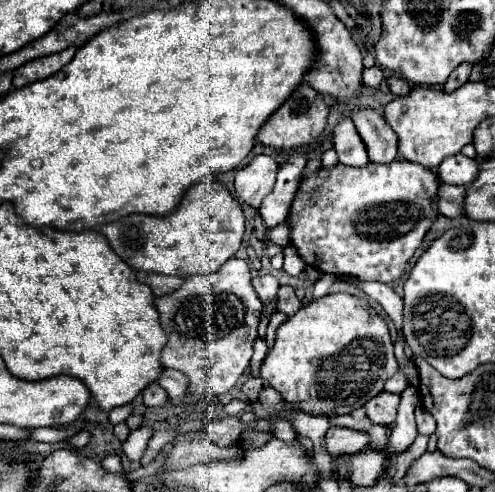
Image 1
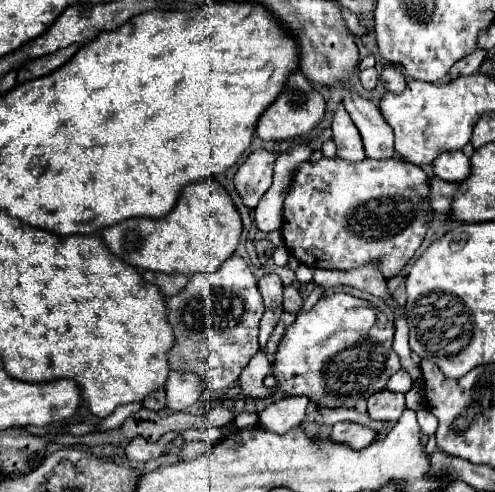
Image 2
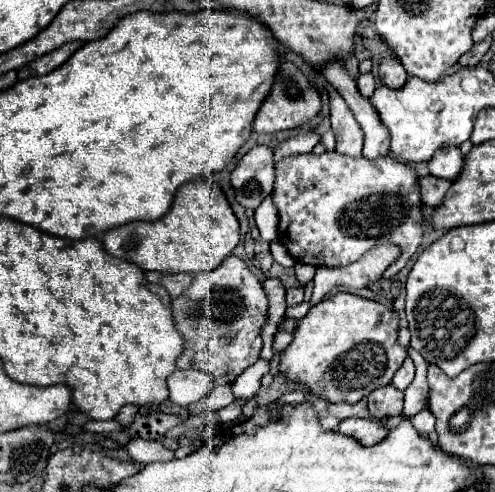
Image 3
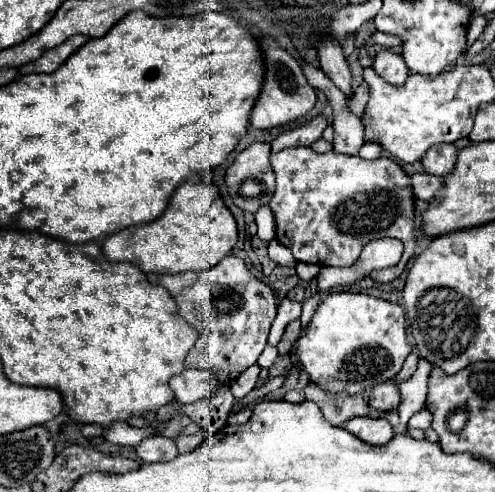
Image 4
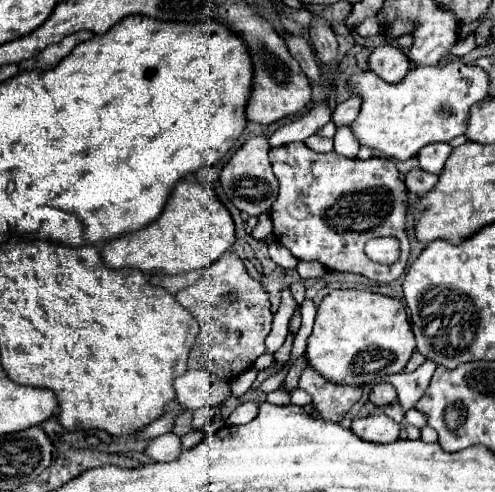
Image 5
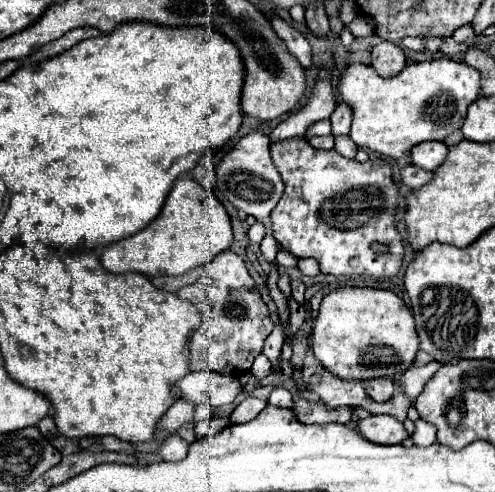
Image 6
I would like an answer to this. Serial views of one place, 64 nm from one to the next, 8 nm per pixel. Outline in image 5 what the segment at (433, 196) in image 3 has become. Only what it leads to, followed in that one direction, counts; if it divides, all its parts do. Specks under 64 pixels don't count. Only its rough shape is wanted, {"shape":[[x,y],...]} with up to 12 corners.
{"shape":[[410,170],[406,174],[408,190],[424,196],[438,182],[438,176],[424,170]]}

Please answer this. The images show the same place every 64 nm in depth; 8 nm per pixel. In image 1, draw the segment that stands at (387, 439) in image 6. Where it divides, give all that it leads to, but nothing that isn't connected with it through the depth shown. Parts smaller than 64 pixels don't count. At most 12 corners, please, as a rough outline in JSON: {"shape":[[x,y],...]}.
{"shape":[[340,426],[326,432],[330,456],[352,456],[368,444],[364,432]]}

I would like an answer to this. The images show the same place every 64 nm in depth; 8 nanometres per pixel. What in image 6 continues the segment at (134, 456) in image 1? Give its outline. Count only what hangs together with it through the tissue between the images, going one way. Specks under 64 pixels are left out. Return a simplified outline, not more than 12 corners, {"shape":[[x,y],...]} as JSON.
{"shape":[[168,436],[156,450],[162,460],[176,462],[188,454],[188,442]]}

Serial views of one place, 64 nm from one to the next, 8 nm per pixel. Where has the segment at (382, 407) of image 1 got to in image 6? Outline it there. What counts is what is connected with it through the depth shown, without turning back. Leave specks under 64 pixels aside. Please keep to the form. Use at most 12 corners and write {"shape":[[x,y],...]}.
{"shape":[[390,378],[370,380],[366,392],[376,402],[386,402],[396,388]]}

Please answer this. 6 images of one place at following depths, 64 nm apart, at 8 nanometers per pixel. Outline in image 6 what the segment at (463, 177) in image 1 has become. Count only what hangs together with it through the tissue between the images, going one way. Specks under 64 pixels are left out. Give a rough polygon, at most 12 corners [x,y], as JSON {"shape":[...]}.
{"shape":[[444,142],[412,148],[412,164],[434,172],[448,156]]}

